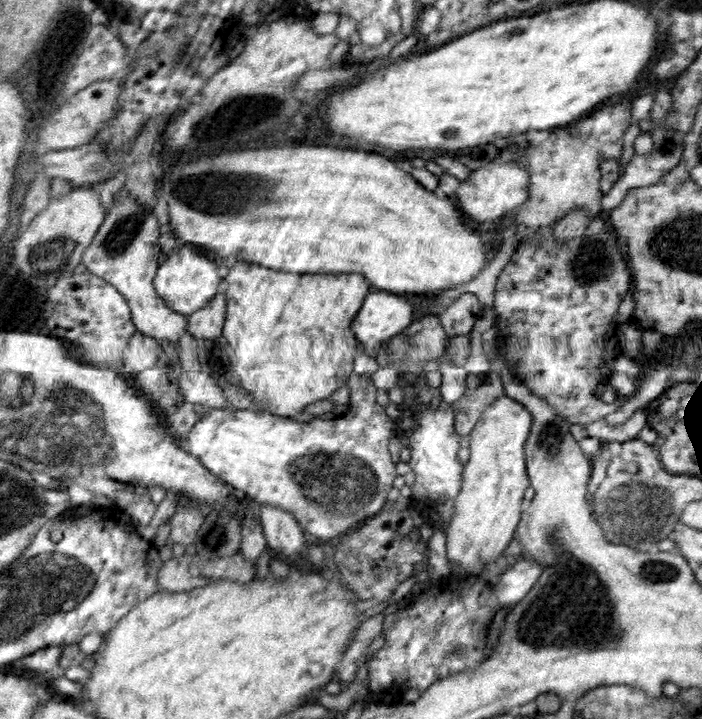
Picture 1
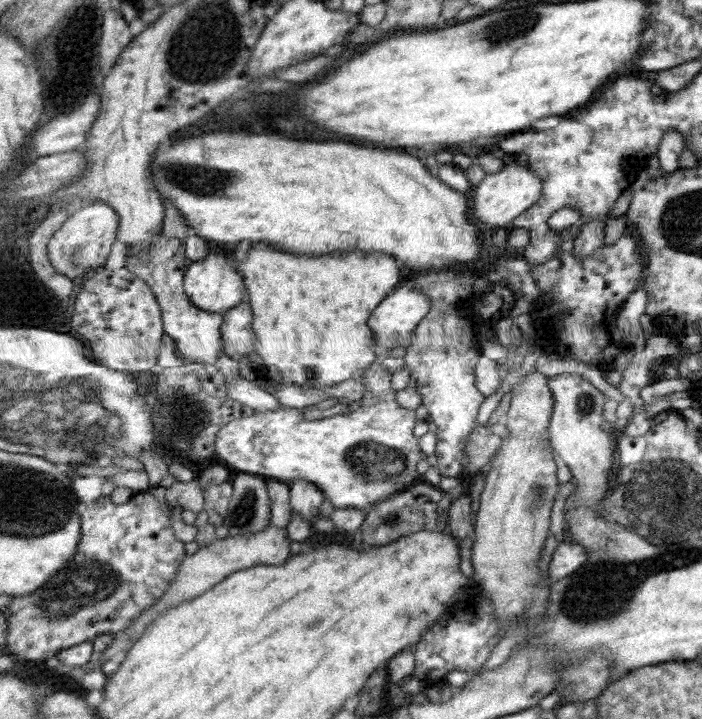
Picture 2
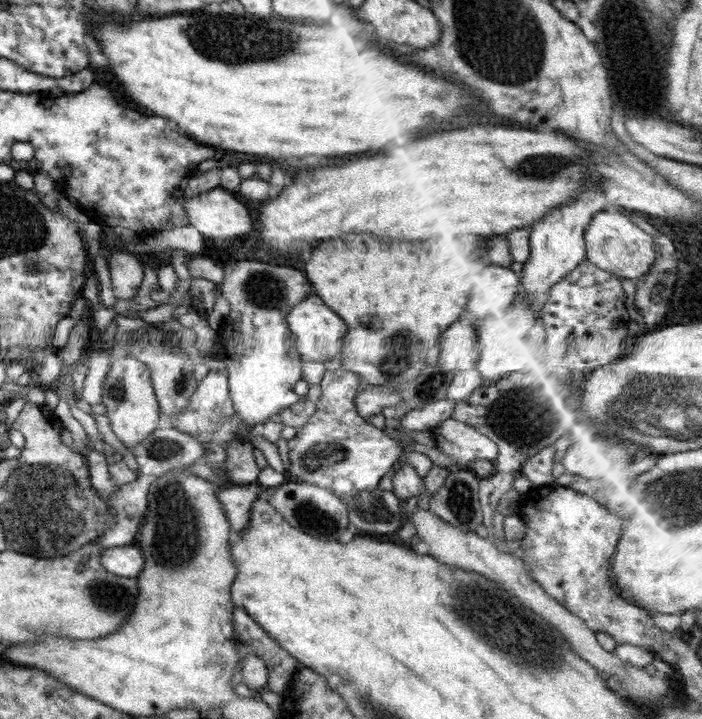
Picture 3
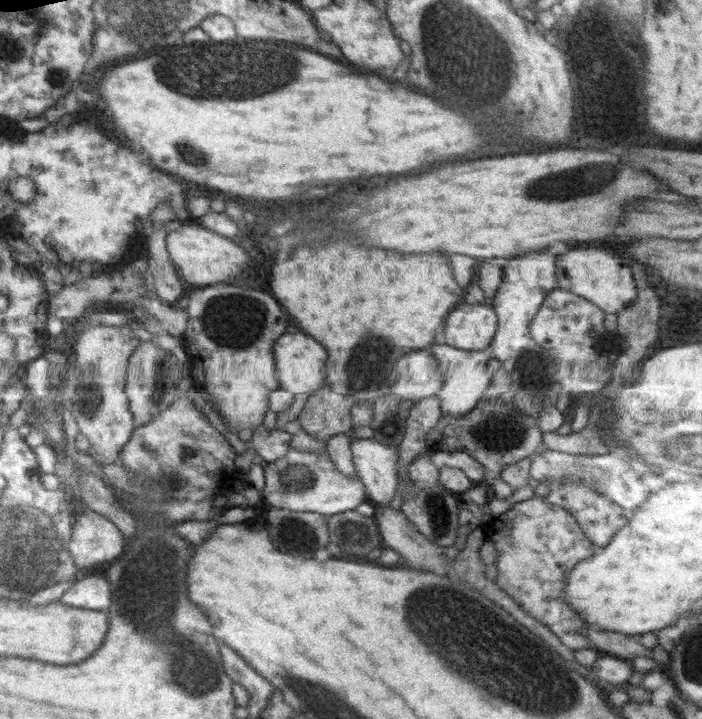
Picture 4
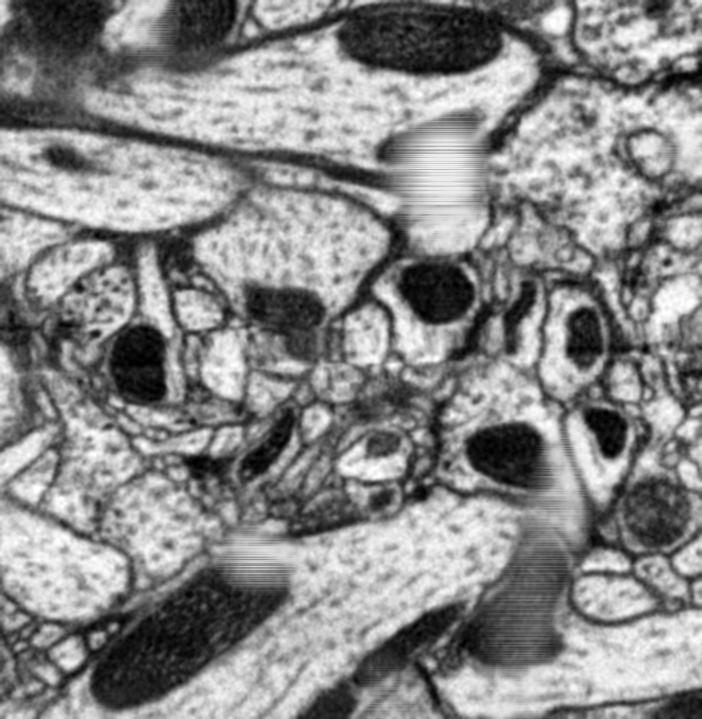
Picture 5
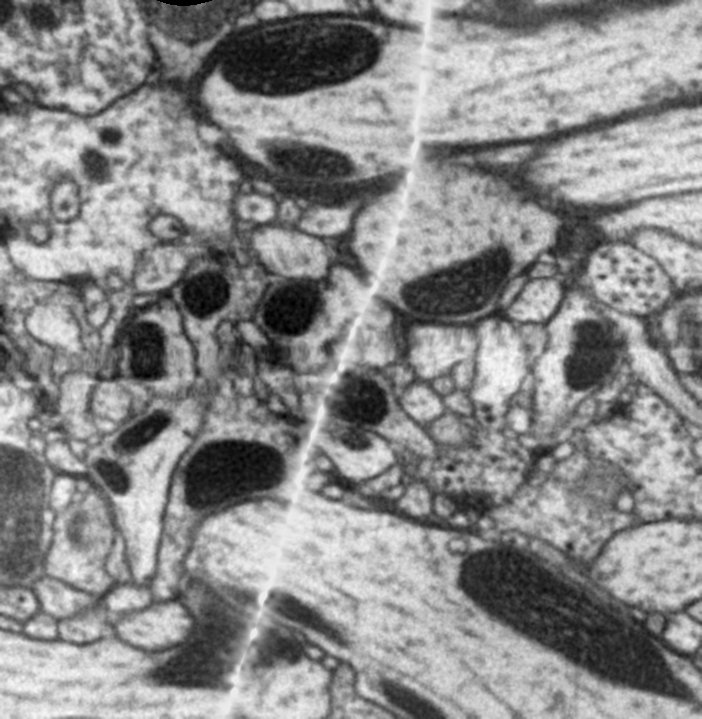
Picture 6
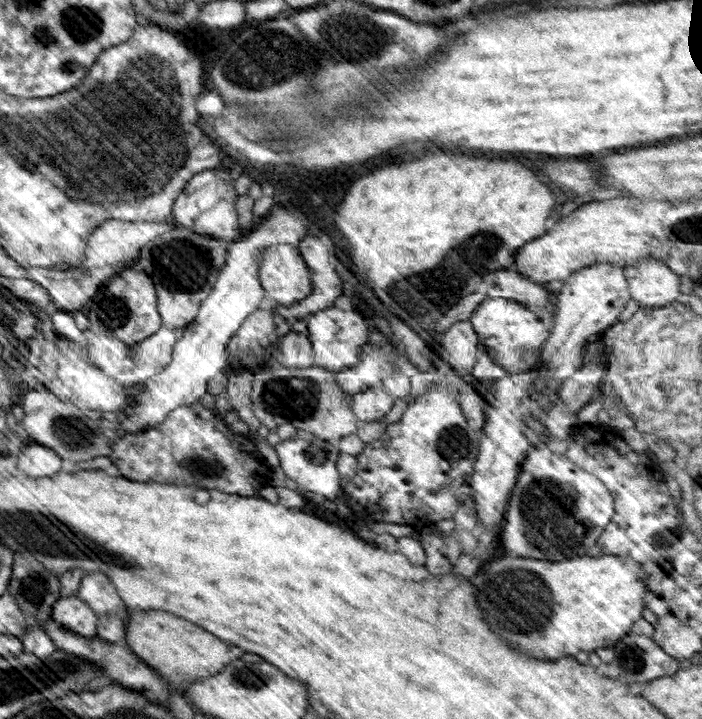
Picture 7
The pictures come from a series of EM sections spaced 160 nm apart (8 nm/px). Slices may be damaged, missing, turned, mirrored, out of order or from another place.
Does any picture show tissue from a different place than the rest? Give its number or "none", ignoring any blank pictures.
none

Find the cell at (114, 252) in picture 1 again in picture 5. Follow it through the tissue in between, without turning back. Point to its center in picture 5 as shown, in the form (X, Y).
(222, 366)

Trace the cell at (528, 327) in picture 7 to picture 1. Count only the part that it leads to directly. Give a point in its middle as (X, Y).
(185, 282)

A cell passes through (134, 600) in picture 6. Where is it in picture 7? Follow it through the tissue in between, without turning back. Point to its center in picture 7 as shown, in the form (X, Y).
(73, 613)

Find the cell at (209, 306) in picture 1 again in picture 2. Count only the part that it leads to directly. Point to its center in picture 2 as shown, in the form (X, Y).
(237, 339)

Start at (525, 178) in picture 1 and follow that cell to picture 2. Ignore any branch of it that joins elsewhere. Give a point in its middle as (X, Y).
(499, 198)

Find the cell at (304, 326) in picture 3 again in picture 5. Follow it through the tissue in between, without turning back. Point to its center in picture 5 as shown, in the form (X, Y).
(365, 333)

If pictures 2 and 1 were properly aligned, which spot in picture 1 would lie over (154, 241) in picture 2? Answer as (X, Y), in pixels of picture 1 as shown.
(127, 246)

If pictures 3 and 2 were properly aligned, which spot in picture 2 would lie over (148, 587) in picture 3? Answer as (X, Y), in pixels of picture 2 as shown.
(556, 583)

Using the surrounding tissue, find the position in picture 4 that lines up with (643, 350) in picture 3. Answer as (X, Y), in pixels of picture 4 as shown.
(619, 373)

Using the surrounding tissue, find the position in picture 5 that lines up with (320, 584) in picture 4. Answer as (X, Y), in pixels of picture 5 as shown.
(362, 554)

